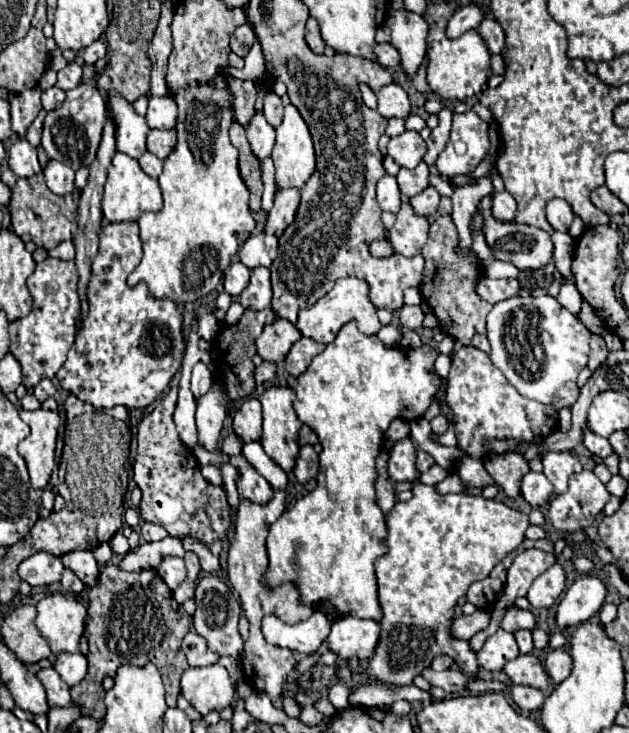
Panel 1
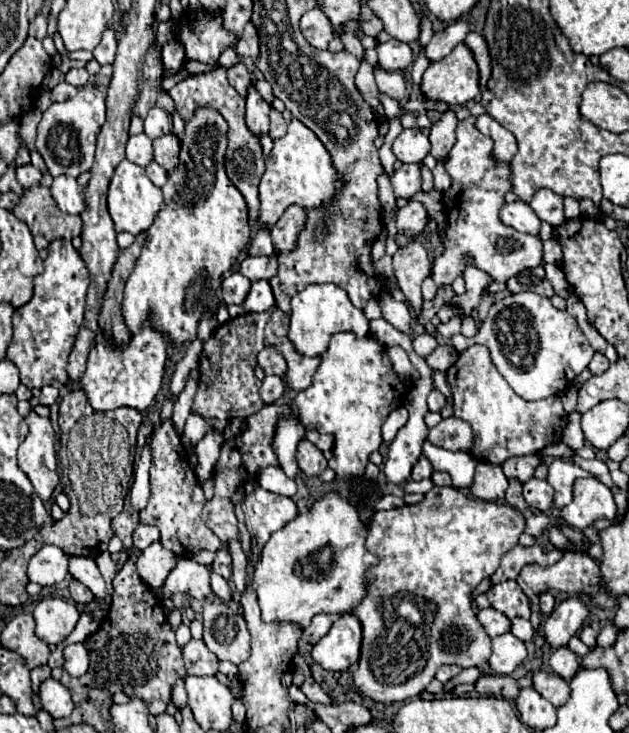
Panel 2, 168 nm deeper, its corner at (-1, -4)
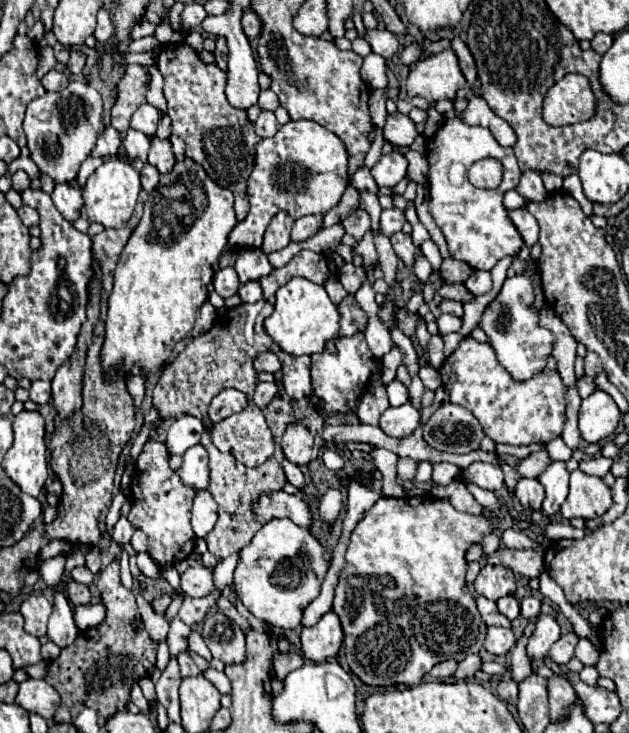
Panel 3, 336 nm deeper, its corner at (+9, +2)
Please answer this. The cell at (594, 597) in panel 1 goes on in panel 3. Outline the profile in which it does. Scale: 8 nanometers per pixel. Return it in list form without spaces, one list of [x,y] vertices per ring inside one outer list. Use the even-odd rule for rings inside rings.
[[[541,613],[537,617],[535,623],[535,631],[529,637],[529,645],[527,645],[527,655],[531,659],[541,659],[549,653],[551,645],[561,637],[561,627],[557,623],[557,619],[553,615]]]

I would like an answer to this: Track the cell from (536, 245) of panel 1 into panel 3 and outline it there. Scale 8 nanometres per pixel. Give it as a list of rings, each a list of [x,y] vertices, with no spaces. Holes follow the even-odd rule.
[[[459,115],[447,119],[443,127],[427,141],[427,161],[429,161],[429,213],[443,231],[447,247],[453,259],[465,261],[473,269],[491,271],[501,259],[517,257],[521,247],[521,235],[515,225],[507,219],[507,209],[503,205],[503,195],[509,189],[517,187],[521,177],[517,159],[511,147],[501,147],[489,129],[467,125]],[[493,157],[503,165],[503,181],[497,189],[477,189],[467,181],[465,169],[475,161]],[[459,169],[463,177],[451,177],[451,171]]]

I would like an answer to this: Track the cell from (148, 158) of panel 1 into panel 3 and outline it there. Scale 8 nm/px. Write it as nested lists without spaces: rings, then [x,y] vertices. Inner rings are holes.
[[[145,163],[143,169],[141,169],[141,185],[143,185],[143,189],[153,191],[157,187],[157,183],[159,183],[159,171],[153,165]]]

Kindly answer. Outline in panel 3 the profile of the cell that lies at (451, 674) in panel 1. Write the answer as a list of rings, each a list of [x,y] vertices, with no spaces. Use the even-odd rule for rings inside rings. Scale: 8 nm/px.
[[[509,673],[499,679],[499,683],[497,683],[497,695],[501,699],[505,699],[507,703],[515,705],[515,701],[517,701],[517,683],[511,679]]]

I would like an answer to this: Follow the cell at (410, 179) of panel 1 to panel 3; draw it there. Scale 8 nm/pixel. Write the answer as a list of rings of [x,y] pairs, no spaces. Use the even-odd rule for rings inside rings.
[[[395,151],[381,155],[379,163],[371,169],[371,175],[379,187],[393,189],[407,175],[407,159]]]

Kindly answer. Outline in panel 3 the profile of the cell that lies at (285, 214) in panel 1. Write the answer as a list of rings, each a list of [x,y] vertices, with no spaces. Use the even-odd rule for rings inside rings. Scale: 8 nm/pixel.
[[[277,213],[277,217],[273,217],[273,221],[269,223],[265,237],[263,237],[263,251],[279,251],[283,247],[289,245],[289,233],[293,227],[293,217],[289,217],[289,213]]]

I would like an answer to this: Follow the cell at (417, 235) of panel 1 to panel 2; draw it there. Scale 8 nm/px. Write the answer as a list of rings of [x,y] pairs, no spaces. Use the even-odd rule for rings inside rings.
[[[411,241],[407,247],[399,249],[393,255],[393,269],[395,269],[397,287],[407,297],[415,315],[419,315],[421,303],[423,303],[421,283],[425,277],[431,275],[431,261],[429,261],[429,255],[423,243]]]

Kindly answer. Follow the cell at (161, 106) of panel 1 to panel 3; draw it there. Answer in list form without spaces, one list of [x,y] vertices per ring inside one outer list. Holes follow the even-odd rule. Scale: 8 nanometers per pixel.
[[[145,103],[145,105],[141,105],[141,107],[133,113],[133,117],[131,117],[131,127],[137,129],[137,131],[141,131],[141,133],[145,133],[147,137],[151,137],[151,135],[155,135],[155,131],[157,131],[159,117],[161,117],[159,109],[155,109],[153,105]]]

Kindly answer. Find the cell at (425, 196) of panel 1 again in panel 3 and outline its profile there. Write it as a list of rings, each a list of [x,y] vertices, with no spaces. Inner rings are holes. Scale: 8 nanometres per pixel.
[[[397,207],[385,209],[385,211],[381,213],[381,231],[383,231],[383,235],[391,237],[393,233],[401,231],[401,227],[403,227],[405,221],[407,221],[405,211],[401,211],[401,209],[397,209]]]

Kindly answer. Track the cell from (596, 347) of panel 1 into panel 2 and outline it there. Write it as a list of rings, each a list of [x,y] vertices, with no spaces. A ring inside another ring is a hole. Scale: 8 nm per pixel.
[[[595,353],[591,363],[589,363],[589,369],[591,369],[593,375],[603,375],[609,369],[609,359],[605,355],[601,355],[601,353]]]

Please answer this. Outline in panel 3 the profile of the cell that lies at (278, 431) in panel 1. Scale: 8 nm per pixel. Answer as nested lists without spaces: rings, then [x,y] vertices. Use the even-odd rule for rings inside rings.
[[[283,459],[283,471],[285,471],[285,477],[287,477],[287,481],[291,485],[295,485],[297,489],[303,487],[303,473],[301,473],[301,469],[295,463]]]

